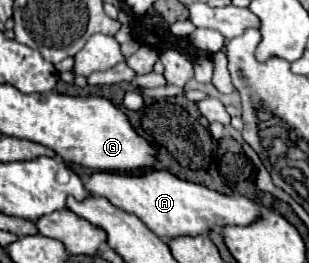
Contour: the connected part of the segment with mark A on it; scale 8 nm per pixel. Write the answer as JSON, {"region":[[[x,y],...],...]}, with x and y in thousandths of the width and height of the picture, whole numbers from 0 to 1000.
{"region":[[[330,650],[304,658],[285,681],[278,719],[291,719],[298,741],[343,749],[369,787],[440,817],[485,878],[498,878],[531,916],[602,894],[673,894],[693,863],[718,871],[738,856],[809,856],[848,825],[841,779],[803,749],[718,741],[660,703],[589,688],[544,650],[472,650],[460,665]]]}

